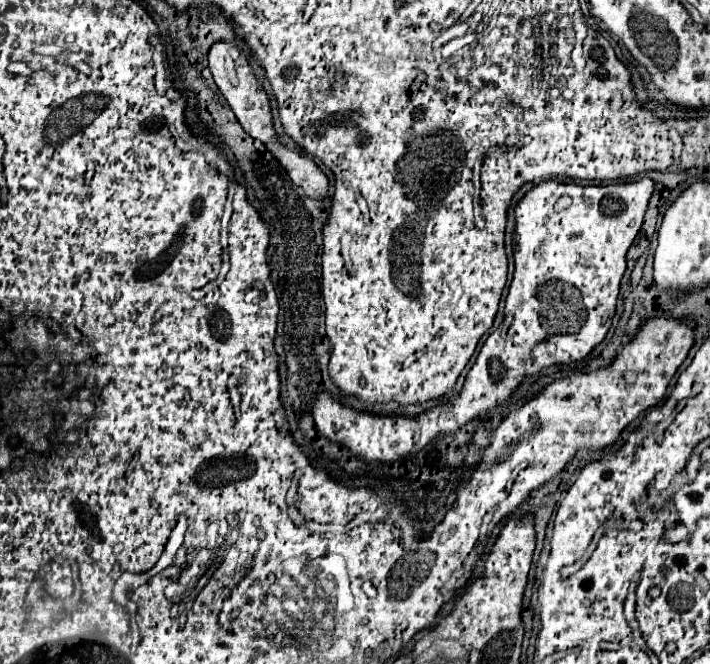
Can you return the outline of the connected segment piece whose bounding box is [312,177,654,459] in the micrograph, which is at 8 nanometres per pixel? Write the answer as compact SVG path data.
M640 177L632 183L612 183L612 185L568 185L568 183L560 183L560 181L542 181L538 183L536 187L532 187L514 207L514 217L516 217L516 227L514 227L514 235L512 237L518 237L516 243L518 243L518 249L514 251L514 279L510 283L510 291L508 291L508 297L506 297L506 307L504 307L504 321L498 325L498 329L484 341L482 345L482 351L478 353L476 357L476 363L472 365L472 369L468 371L466 375L466 381L462 385L462 391L458 395L454 395L448 403L440 403L432 409L426 409L422 413L418 413L416 417L406 417L406 415L372 415L368 411L358 411L354 407L348 407L348 405L342 405L340 401L332 399L330 391L326 389L318 389L316 391L316 397L314 397L314 407L312 407L312 415L314 415L314 423L316 423L316 429L318 433L322 433L324 437L328 437L330 441L336 441L340 445L346 445L350 451L354 451L356 455L360 457L366 457L366 459L396 459L396 457L402 457L406 453L416 453L420 451L422 447L426 447L430 443L430 439L434 439L436 435L440 433L452 433L456 431L458 427L462 427L464 423L468 423L470 419L474 419L476 415L480 415L482 411L490 411L494 409L496 405L504 403L512 391L520 385L520 381L532 373L538 373L550 365L556 365L556 363L572 363L572 361L580 361L584 359L608 333L610 329L610 323L612 323L612 315L616 311L616 299L618 299L618 289L620 289L620 281L622 281L622 275L626 271L626 251L628 247L632 245L636 233L640 231L642 227L642 217L648 209L648 199L654 191L654 181L648 179L648 177Z

